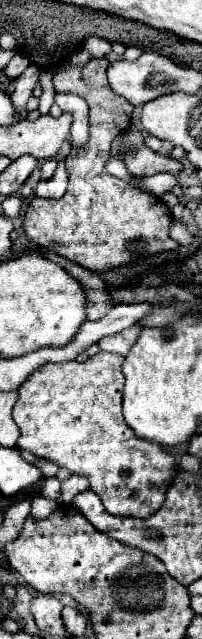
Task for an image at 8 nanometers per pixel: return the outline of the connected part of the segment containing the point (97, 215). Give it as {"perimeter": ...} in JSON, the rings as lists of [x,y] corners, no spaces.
{"perimeter":[[[91,59],[83,67],[62,65],[54,69],[53,85],[57,93],[71,93],[83,97],[89,105],[89,141],[83,149],[71,149],[65,159],[69,173],[69,187],[61,199],[33,199],[25,211],[25,237],[69,261],[105,273],[133,263],[139,257],[179,251],[179,243],[169,237],[171,215],[169,207],[155,195],[129,187],[125,181],[105,173],[111,143],[121,135],[133,117],[133,107],[115,95],[107,83],[107,59]]]}

